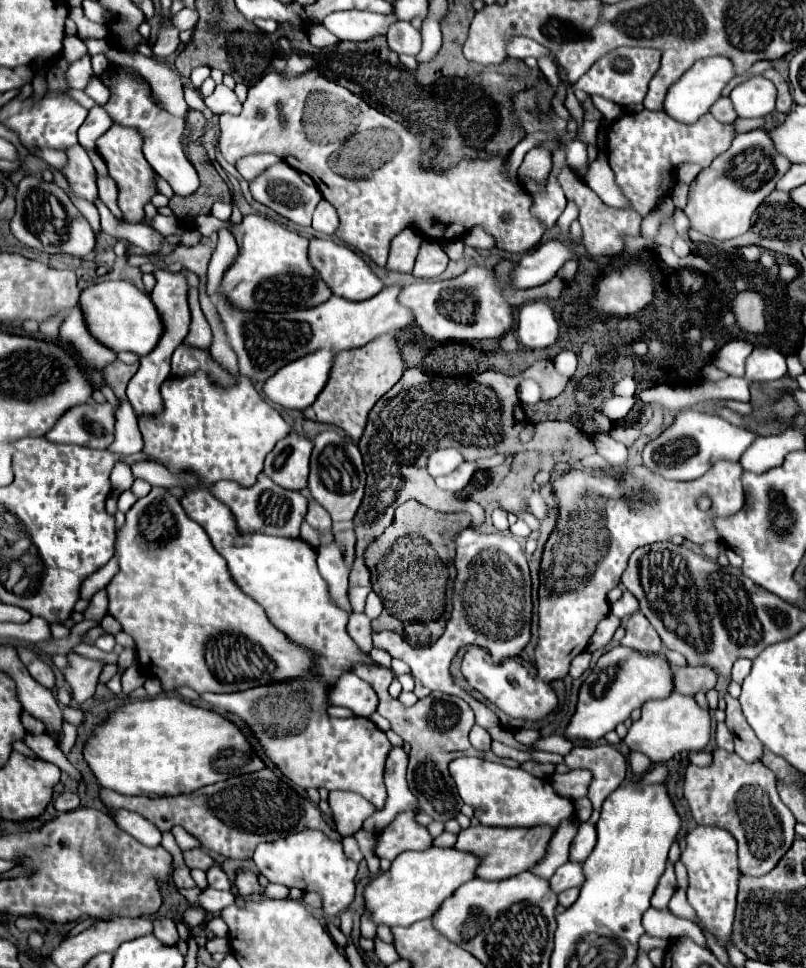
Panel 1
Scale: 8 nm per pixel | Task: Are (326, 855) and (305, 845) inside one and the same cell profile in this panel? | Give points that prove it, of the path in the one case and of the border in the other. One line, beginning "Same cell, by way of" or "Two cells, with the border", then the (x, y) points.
Same cell, by way of (317, 850)

